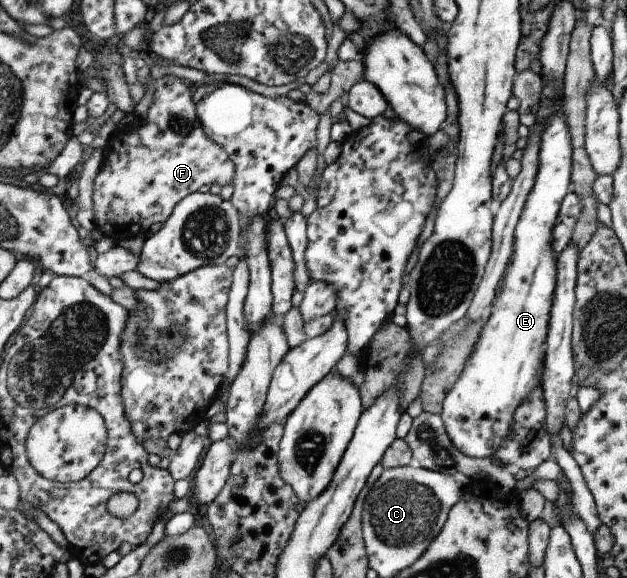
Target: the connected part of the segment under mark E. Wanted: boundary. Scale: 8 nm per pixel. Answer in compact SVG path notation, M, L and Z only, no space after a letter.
M563 110L550 117L543 135L540 154L540 171L534 189L529 195L525 210L516 228L515 252L505 283L495 302L489 308L486 326L478 346L467 361L466 369L458 384L444 401L443 417L447 432L453 444L470 457L485 458L494 455L510 433L515 409L525 397L543 380L546 369L546 340L550 332L551 311L554 306L555 289L558 286L558 256L554 253L554 226L562 208L564 198L573 192L572 170L574 169L574 150L572 136L568 129L566 114Z

